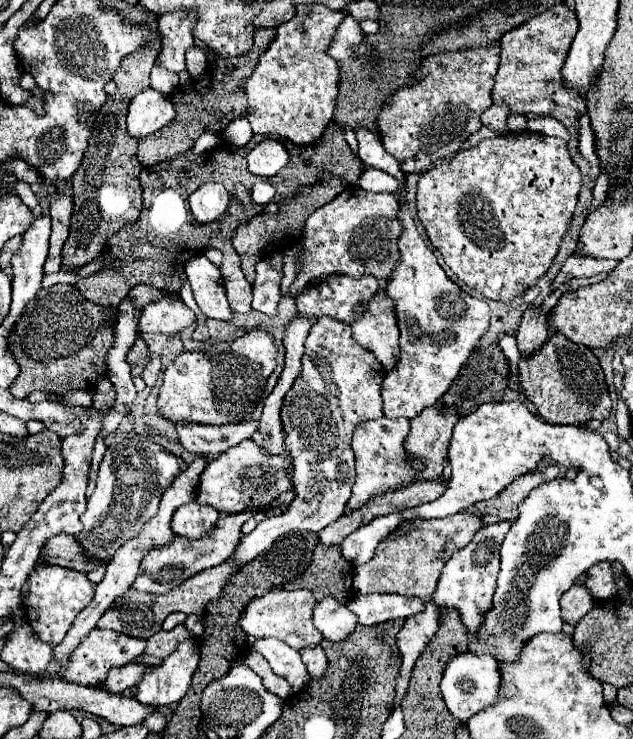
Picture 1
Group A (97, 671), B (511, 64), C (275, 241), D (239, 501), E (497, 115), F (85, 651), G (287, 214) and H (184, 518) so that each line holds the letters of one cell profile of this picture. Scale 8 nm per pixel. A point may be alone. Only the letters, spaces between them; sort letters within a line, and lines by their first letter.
A F
B
C G
D
E
H

